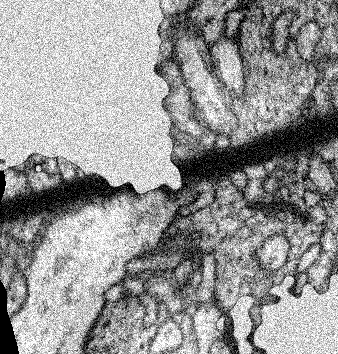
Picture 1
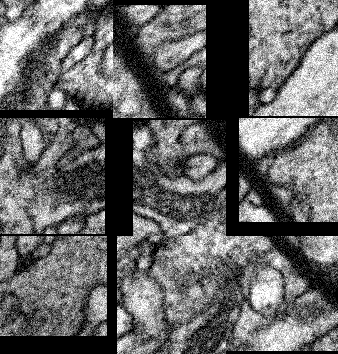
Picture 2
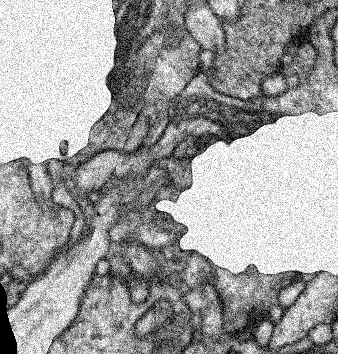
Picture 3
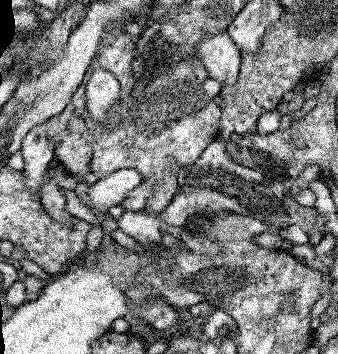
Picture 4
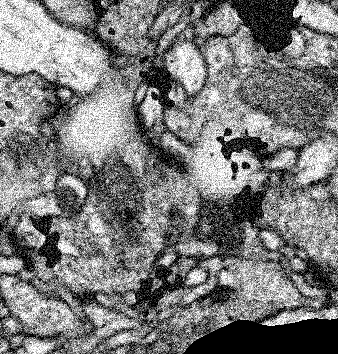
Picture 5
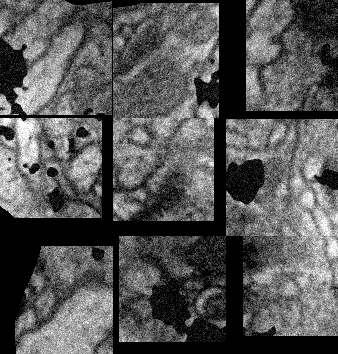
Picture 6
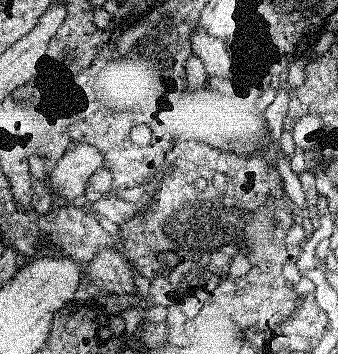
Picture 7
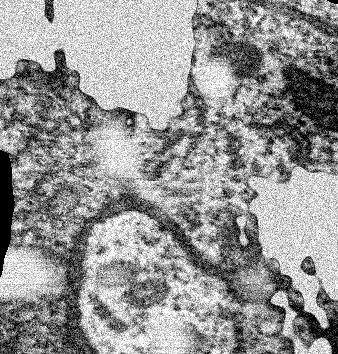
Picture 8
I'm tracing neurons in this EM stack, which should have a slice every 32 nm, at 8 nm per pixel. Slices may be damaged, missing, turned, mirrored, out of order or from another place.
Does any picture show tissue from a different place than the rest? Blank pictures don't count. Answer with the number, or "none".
8

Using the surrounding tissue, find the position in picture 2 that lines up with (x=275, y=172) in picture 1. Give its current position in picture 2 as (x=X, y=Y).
(x=81, y=152)

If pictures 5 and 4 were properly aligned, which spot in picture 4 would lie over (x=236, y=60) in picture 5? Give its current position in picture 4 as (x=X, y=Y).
(x=119, y=143)

